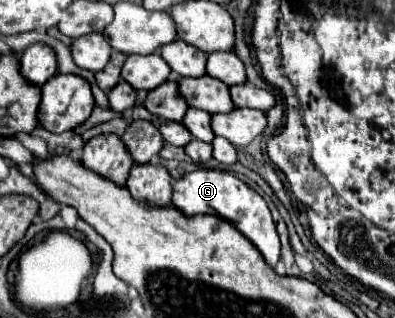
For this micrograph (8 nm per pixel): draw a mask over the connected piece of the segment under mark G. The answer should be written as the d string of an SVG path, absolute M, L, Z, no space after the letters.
M200 169L192 171L180 179L174 181L174 195L172 205L178 207L186 215L198 215L198 213L212 213L222 219L226 219L230 225L234 225L254 247L262 253L266 263L274 267L280 259L280 239L270 215L270 209L266 201L252 191L244 181L230 173L222 173L216 169Z

